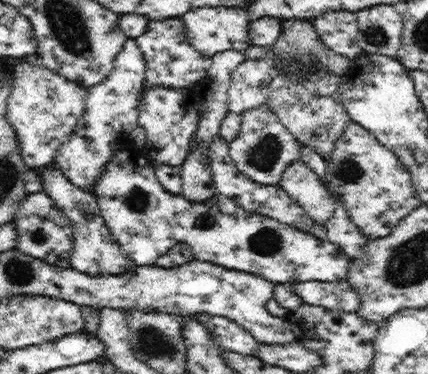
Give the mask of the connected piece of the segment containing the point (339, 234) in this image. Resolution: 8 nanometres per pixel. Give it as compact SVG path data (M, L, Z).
M339 202L336 204L332 218L323 223L323 225L328 231L327 240L343 248L347 259L350 261L361 254L362 247L370 240L364 234L361 234L361 231L353 224L348 213L345 212L344 205L339 204Z

